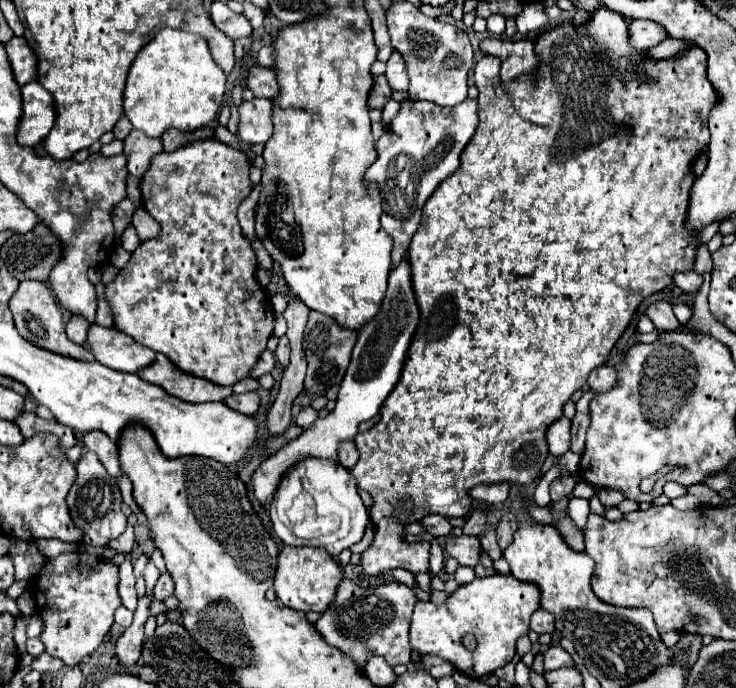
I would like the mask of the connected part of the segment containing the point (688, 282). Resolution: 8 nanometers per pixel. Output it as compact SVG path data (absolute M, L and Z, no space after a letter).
M694 270L680 272L680 274L674 274L674 284L684 292L696 292L702 286L702 276Z

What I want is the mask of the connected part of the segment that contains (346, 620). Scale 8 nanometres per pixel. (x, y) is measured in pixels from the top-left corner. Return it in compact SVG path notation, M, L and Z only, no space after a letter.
M344 578L336 590L332 606L328 606L328 610L322 612L320 620L314 626L318 634L326 640L326 644L350 656L360 670L364 670L366 660L372 656L386 658L390 666L408 664L412 654L408 642L408 630L416 602L418 602L416 592L400 582L388 582L382 586L368 586L368 588L352 588L350 594L350 580Z

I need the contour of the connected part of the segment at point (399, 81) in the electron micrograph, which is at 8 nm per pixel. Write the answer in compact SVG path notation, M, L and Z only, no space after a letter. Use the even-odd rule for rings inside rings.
M392 52L392 56L386 62L386 78L392 90L408 90L406 64L398 52Z

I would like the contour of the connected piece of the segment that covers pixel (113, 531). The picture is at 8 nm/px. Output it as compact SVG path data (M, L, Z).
M92 452L82 454L82 458L76 464L76 470L78 470L76 482L68 492L70 516L74 524L84 530L84 540L82 540L84 544L104 546L110 540L118 538L126 528L126 516L122 514L122 508L120 508L122 506L120 488L116 480L104 470L104 466L100 466L100 460Z

